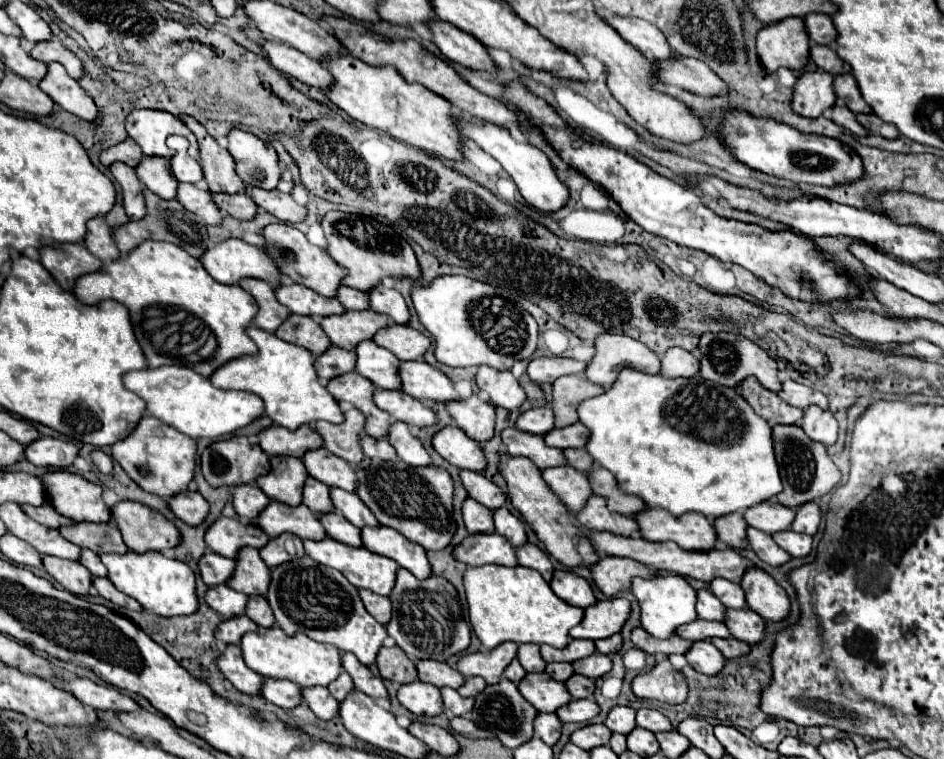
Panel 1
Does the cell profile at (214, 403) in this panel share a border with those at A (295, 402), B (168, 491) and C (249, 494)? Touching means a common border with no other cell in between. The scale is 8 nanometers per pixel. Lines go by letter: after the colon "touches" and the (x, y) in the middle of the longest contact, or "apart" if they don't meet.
A: touches (239, 390)
B: touches (170, 426)
C: apart

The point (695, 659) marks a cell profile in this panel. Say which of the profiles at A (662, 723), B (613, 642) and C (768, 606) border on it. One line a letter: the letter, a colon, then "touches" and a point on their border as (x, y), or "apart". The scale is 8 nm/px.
A: apart
B: apart
C: apart

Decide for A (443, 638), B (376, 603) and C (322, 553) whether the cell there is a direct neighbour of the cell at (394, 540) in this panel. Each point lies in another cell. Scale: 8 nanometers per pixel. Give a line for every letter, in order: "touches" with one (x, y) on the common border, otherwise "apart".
A: touches (414, 574)
B: apart
C: touches (382, 555)

